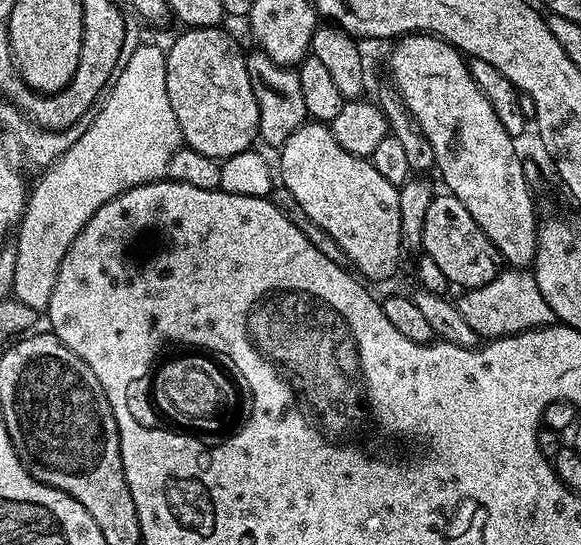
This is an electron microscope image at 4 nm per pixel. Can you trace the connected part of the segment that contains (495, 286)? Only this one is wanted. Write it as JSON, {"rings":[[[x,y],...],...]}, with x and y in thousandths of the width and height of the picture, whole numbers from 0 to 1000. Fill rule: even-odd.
{"rings":[[[866,495],[847,517],[824,528],[800,530],[793,541],[795,545],[787,545],[785,550],[792,576],[799,576],[799,591],[806,591],[806,598],[812,598],[812,606],[830,620],[881,617],[888,609],[902,609],[914,602],[931,602],[955,593],[957,587],[950,561],[936,554],[936,539],[929,539],[929,525],[923,525],[923,510],[905,495]]]}

